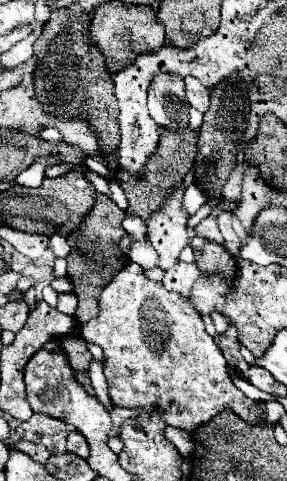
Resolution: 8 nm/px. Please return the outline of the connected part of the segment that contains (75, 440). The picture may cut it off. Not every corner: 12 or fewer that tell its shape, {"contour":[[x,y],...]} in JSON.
{"contour":[[81,432],[67,436],[67,452],[89,456],[89,444]]}

